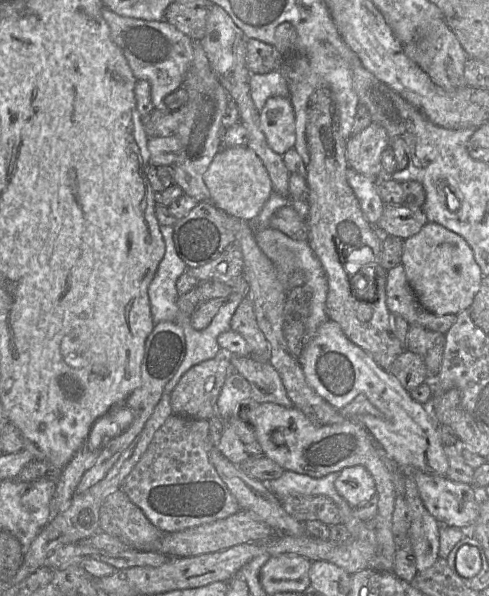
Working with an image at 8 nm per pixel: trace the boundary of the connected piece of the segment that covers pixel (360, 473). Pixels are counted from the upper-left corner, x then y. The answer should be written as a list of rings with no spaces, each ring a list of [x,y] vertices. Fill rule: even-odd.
[[[362,465],[343,468],[334,482],[334,487],[352,508],[368,502],[376,494],[375,481]]]

